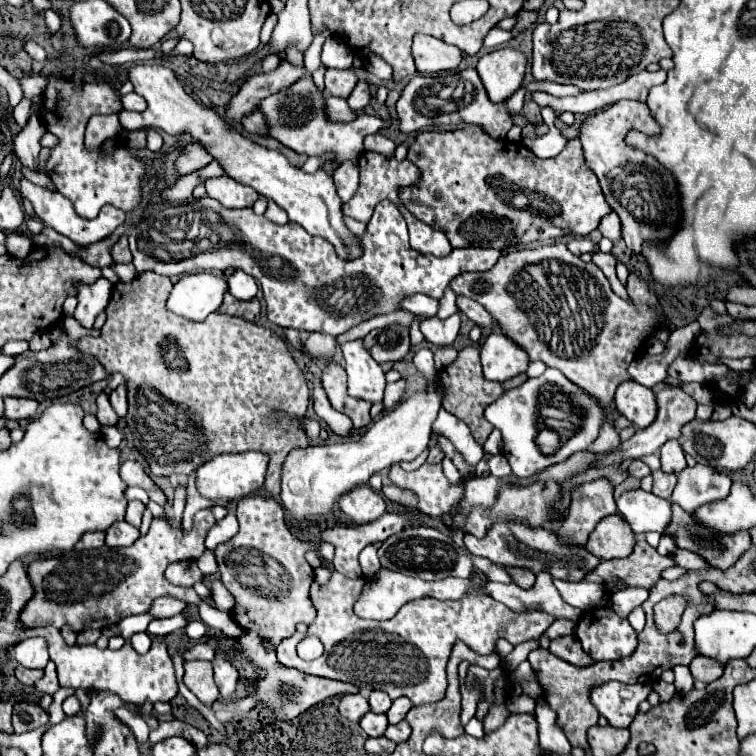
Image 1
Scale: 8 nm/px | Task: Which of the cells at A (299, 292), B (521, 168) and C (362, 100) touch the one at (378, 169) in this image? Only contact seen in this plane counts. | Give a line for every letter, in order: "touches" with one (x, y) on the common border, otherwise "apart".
A: touches (378, 203)
B: touches (410, 181)
C: apart

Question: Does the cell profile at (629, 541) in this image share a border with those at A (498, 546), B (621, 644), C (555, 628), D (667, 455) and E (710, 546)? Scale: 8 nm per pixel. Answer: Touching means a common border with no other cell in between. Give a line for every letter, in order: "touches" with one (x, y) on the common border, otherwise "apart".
A: touches (592, 553)
B: apart
C: apart
D: apart
E: apart

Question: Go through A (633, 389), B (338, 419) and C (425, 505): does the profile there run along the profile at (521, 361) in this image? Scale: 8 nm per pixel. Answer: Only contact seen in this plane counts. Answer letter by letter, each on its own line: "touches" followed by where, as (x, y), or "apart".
A: apart
B: apart
C: apart

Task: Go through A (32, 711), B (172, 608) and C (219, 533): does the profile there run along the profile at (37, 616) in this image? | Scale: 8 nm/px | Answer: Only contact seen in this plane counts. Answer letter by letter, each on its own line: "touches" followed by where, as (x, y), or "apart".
A: apart
B: touches (166, 596)
C: touches (207, 534)

